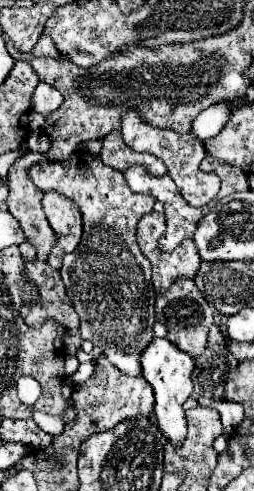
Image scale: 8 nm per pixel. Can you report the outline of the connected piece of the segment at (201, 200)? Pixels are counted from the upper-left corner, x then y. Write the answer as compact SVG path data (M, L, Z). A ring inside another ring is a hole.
M126 112L126 116L122 116L122 138L132 150L148 152L148 154L154 154L156 158L160 158L168 168L168 176L176 182L182 198L190 206L202 208L218 194L218 188L220 188L218 176L206 174L200 170L200 162L206 156L206 150L196 138L192 138L192 134L178 134L178 132L166 130L166 128L150 128L150 126L142 124L142 120L138 120L138 116L134 116L134 112Z

